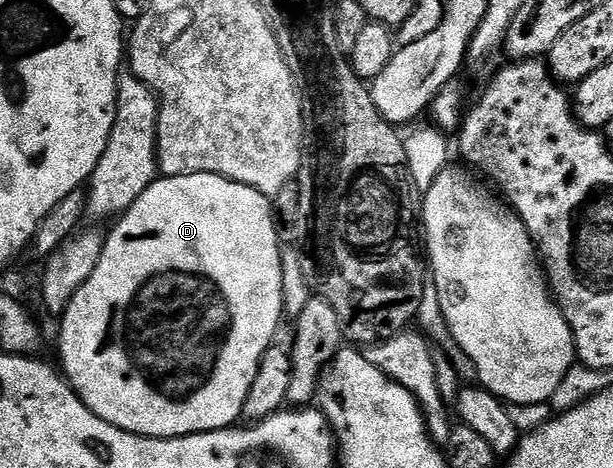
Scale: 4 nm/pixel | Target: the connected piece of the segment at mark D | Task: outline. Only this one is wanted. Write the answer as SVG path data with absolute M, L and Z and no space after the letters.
M212 173L159 177L155 179L153 185L120 216L113 226L114 225L115 227L111 229L110 235L108 231L108 234L105 236L102 245L102 256L96 265L96 269L92 273L92 277L88 277L88 281L84 286L74 294L65 314L60 317L62 328L58 331L58 355L62 358L62 367L60 366L61 374L64 376L66 382L73 387L78 398L84 401L84 405L88 405L88 409L92 409L92 413L96 413L96 417L100 417L104 421L116 425L121 431L127 431L133 435L143 435L149 439L178 439L182 435L199 435L205 431L222 431L225 427L235 426L235 424L242 419L242 410L244 409L244 401L248 397L248 389L252 389L252 381L256 381L260 357L264 357L264 353L275 342L274 334L278 331L278 322L284 319L282 309L283 248L281 246L278 247L278 231L280 232L280 227L276 222L276 212L271 200L267 198L267 196L261 195L254 187L249 187L243 183L237 183L236 181L225 179Z

